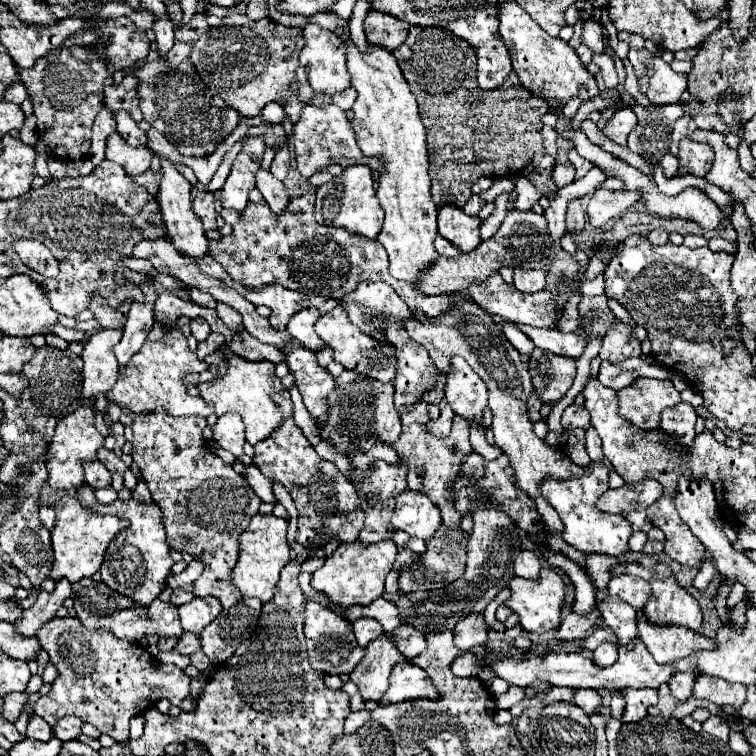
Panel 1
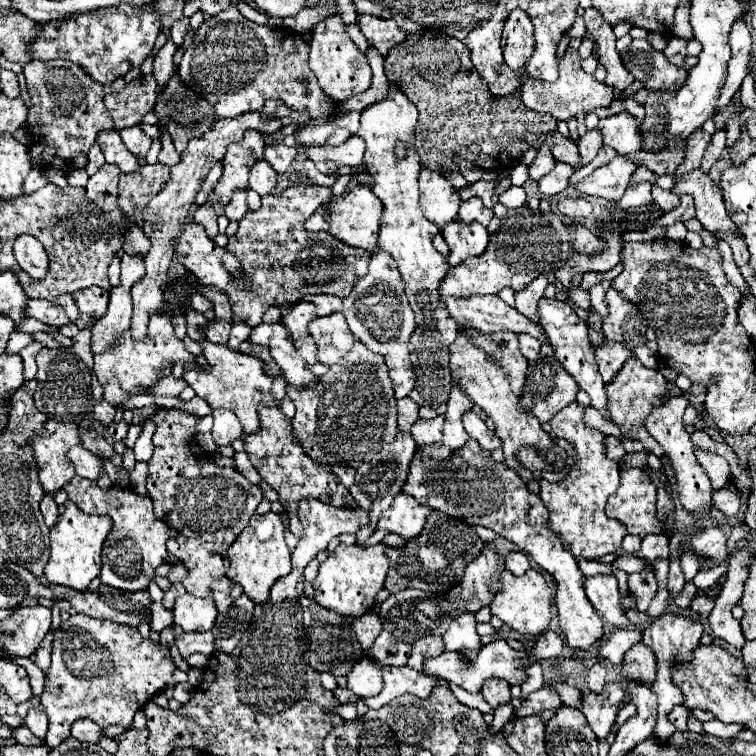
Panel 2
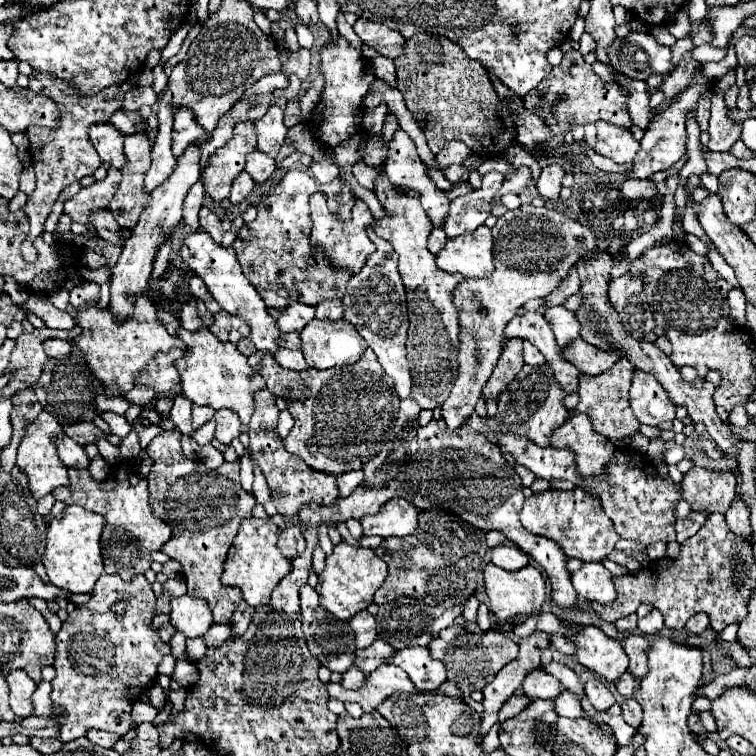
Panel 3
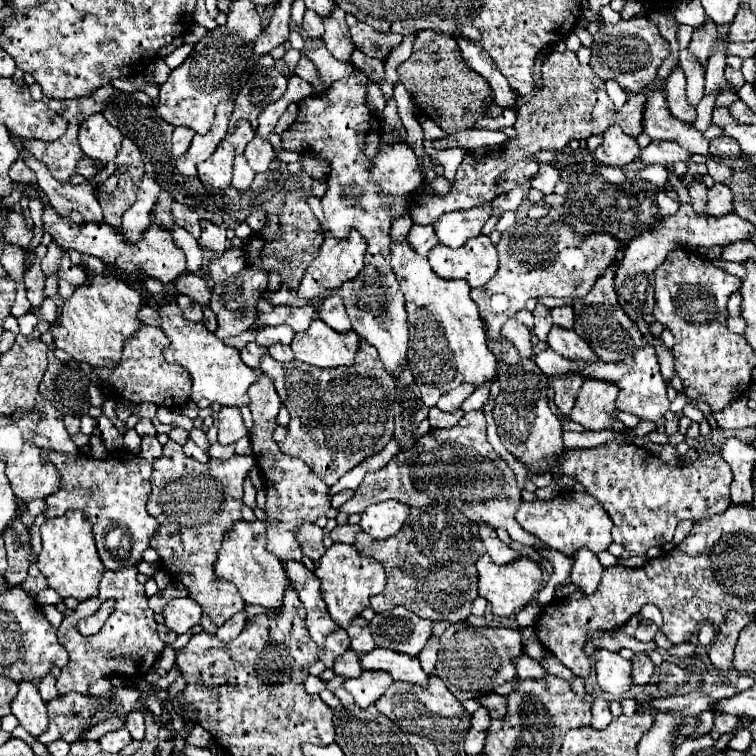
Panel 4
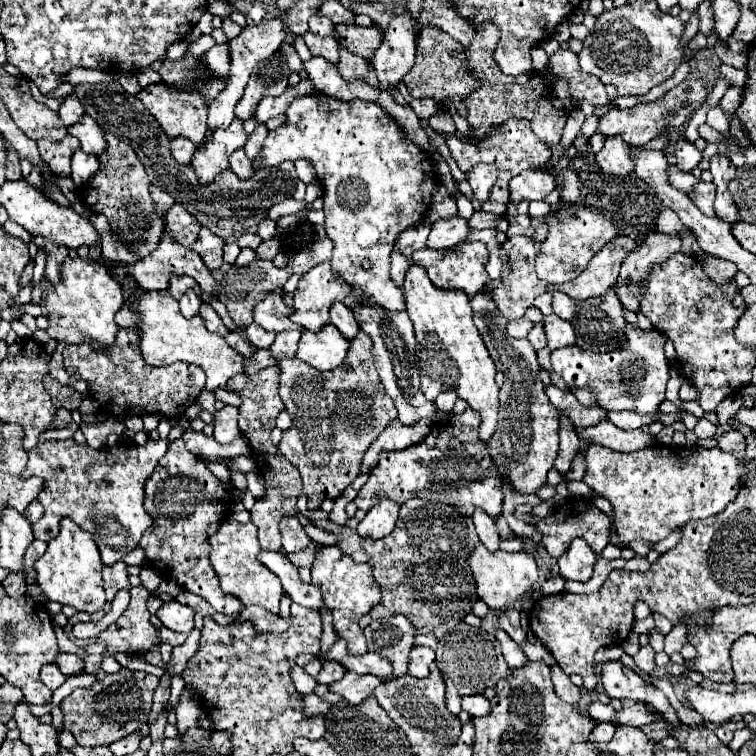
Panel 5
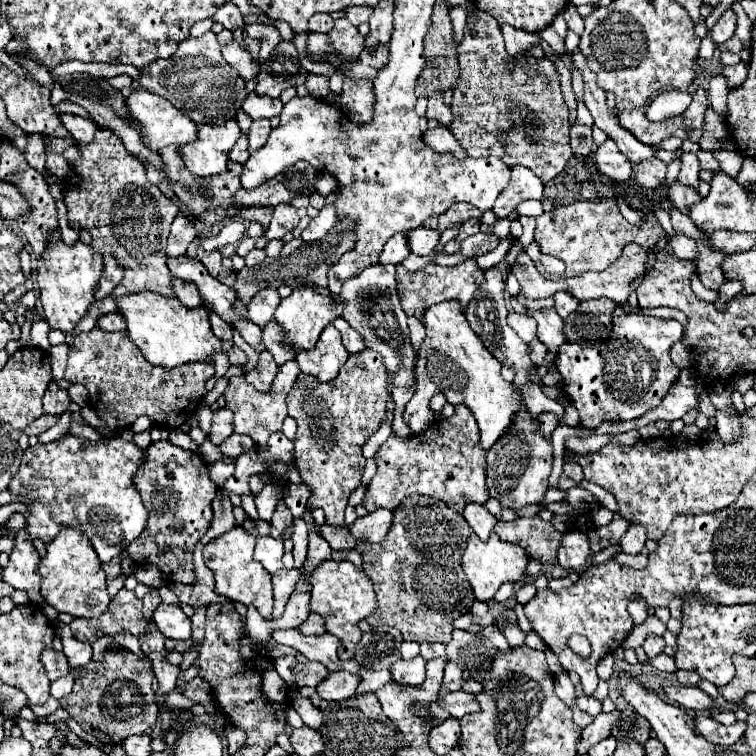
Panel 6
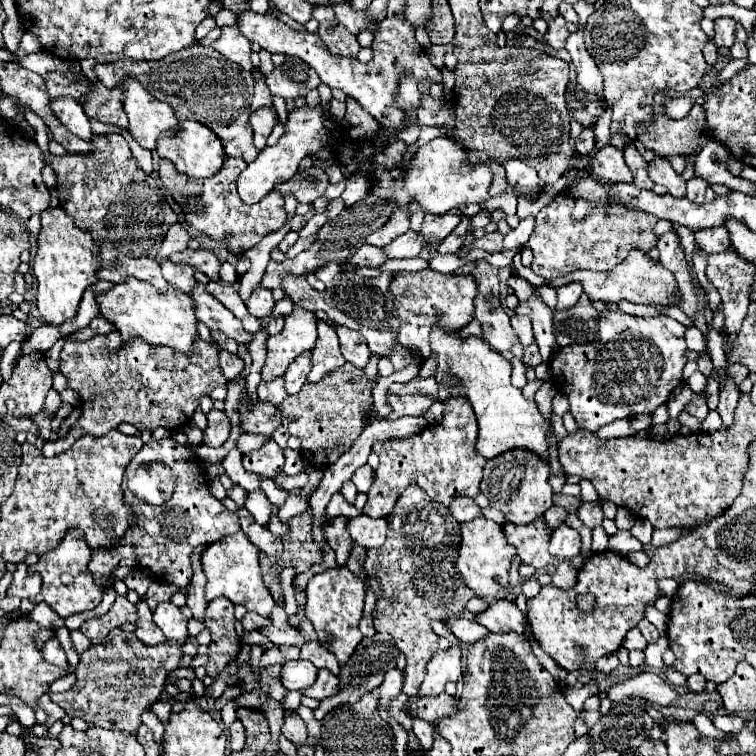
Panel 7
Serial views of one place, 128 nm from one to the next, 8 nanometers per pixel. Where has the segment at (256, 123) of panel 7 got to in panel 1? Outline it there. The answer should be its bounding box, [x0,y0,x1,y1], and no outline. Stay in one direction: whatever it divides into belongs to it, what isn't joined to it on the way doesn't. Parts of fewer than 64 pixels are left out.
[256,170,290,214]

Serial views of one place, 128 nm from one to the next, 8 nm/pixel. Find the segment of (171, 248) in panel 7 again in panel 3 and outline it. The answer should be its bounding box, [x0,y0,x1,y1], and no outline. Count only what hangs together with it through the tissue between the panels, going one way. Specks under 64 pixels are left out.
[184,180,206,228]

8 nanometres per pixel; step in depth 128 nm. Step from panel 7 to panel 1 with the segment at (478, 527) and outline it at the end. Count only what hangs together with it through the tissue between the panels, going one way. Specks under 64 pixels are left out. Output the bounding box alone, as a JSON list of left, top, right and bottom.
[506,566,566,632]

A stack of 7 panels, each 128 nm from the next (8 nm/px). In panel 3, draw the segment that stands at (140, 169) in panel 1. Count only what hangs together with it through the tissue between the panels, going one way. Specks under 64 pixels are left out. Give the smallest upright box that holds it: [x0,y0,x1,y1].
[90,124,126,168]

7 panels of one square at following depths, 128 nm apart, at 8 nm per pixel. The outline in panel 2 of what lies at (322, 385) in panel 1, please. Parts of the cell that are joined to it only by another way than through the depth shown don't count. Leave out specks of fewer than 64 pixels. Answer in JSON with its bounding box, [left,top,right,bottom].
[250,324,320,390]

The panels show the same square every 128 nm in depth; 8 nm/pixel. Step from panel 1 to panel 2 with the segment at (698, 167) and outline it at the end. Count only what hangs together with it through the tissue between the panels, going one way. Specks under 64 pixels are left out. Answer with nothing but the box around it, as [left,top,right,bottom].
[672,168,738,232]

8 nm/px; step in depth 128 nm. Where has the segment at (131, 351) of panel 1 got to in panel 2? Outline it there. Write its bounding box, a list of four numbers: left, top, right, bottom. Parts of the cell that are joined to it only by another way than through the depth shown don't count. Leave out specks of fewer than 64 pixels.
[130,112,268,340]

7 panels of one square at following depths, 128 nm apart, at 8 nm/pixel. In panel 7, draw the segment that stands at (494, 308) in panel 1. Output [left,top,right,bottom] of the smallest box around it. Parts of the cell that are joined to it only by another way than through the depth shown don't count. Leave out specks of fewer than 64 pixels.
[556,282,582,310]

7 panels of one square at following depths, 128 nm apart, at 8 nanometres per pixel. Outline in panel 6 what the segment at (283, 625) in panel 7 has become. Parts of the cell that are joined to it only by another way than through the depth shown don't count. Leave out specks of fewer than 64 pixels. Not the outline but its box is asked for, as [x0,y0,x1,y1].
[272,630,362,672]

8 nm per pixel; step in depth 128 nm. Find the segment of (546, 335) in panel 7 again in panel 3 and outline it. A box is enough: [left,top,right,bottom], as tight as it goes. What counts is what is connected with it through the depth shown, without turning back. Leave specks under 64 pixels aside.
[566,340,622,376]

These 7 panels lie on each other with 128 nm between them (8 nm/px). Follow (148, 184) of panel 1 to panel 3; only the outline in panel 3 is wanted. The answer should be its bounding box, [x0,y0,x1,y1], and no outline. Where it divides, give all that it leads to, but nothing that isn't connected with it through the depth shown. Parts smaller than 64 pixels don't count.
[108,132,150,228]

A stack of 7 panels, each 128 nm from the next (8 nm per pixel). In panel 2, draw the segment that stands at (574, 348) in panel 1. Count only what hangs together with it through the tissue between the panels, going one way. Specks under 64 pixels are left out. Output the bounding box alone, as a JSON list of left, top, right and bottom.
[226,184,548,344]

